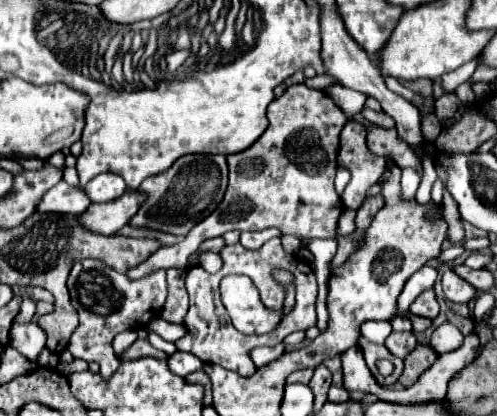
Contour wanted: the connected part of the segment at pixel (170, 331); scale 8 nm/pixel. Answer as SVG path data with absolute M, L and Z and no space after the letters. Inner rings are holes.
M155 319L155 321L151 321L149 325L147 325L147 329L149 331L153 331L153 333L157 333L157 335L161 335L165 341L171 341L171 343L175 343L177 339L181 339L183 335L185 335L185 327L183 325L179 325L179 323L169 323L169 321L165 321L165 319Z

